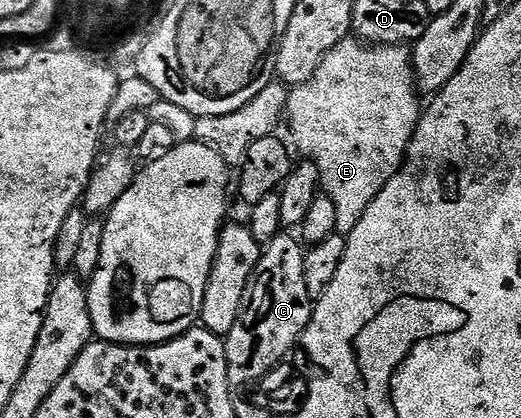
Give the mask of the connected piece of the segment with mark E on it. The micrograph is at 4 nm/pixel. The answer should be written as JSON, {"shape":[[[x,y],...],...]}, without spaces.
{"shape":[[[346,38],[319,62],[319,70],[307,82],[296,85],[289,94],[287,128],[293,131],[292,143],[308,158],[321,175],[324,195],[335,202],[337,232],[348,234],[363,218],[363,210],[375,202],[379,190],[405,161],[405,152],[421,121],[422,101],[417,101],[417,75],[413,73],[413,53],[404,44],[366,44]]]}

